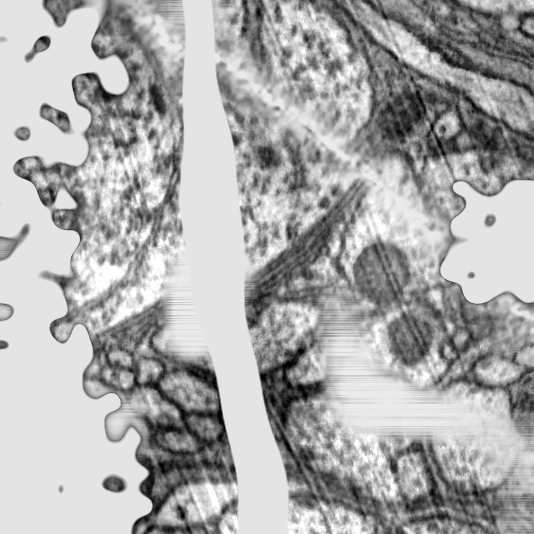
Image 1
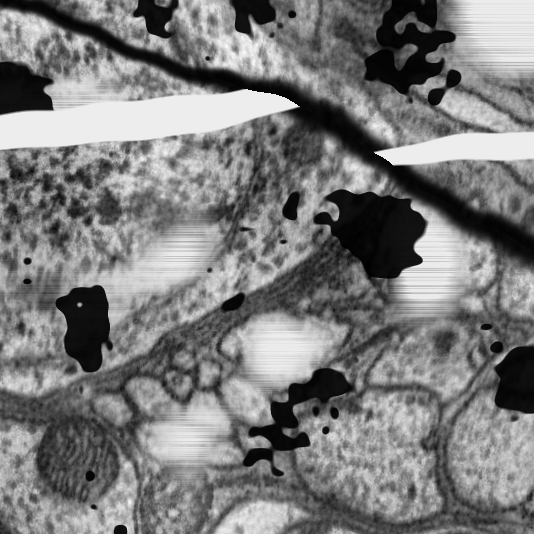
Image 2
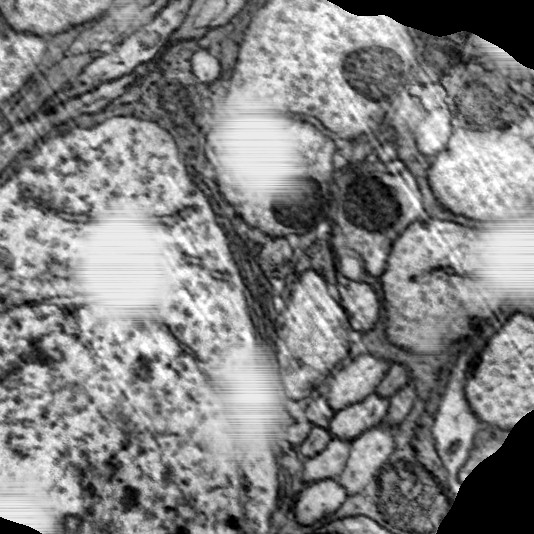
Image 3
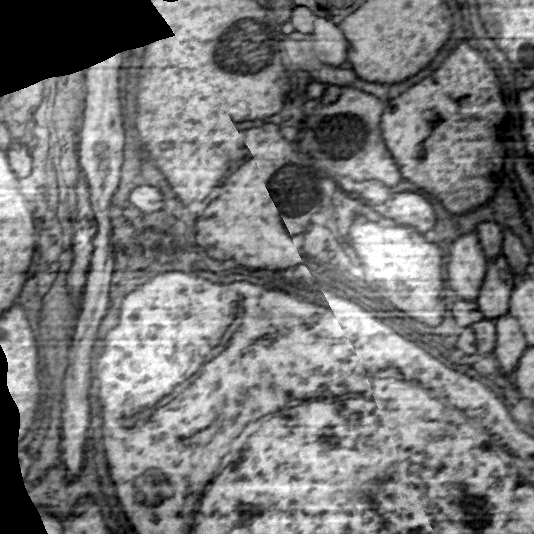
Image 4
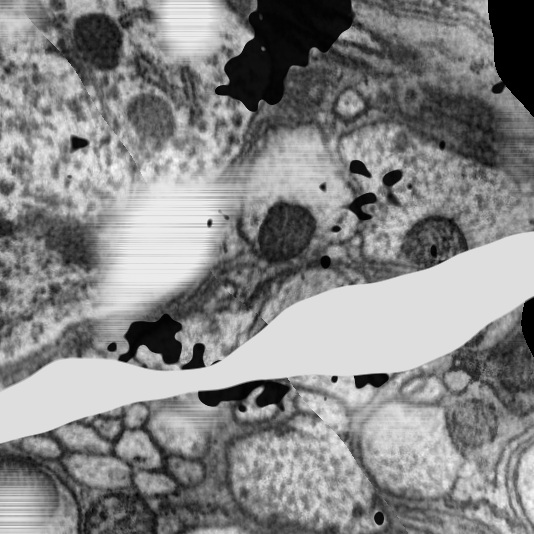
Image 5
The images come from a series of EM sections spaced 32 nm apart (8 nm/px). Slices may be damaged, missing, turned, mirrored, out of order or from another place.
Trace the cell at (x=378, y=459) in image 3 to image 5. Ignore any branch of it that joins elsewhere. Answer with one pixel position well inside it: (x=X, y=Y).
(x=102, y=472)

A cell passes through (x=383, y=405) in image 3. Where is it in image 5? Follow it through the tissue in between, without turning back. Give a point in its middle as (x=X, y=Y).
(x=135, y=446)

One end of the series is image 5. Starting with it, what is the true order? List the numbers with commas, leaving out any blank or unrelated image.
5, 2, 1, 4, 3

